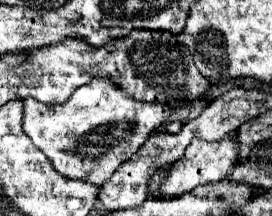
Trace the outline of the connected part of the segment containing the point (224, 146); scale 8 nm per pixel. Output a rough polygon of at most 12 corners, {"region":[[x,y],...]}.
{"region":[[236,138],[192,140],[160,182],[158,198],[224,180]]}

